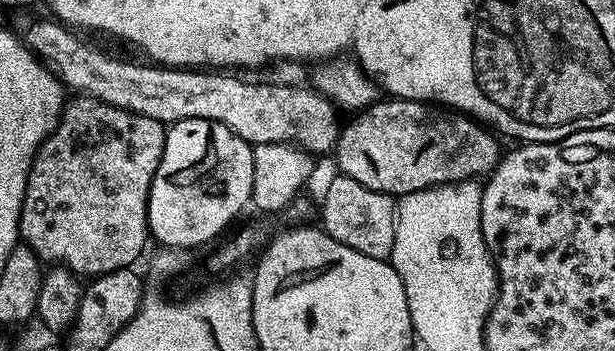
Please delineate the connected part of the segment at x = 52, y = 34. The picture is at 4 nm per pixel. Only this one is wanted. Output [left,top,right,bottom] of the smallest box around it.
[22,18,342,154]

